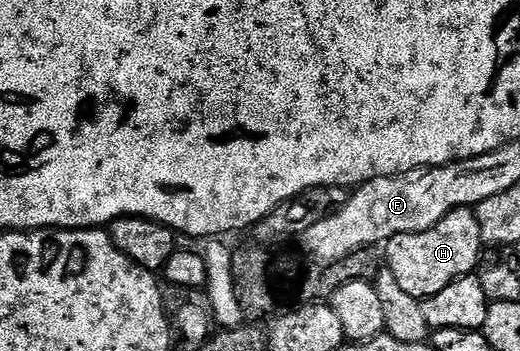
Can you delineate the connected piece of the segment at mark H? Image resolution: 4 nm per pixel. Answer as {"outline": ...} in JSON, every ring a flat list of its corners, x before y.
{"outline":[[454,208,448,216,441,218,429,230,397,234,386,241,385,268,397,278,397,286,405,290,414,300,420,302,433,294,441,294,461,276,470,276,479,268,481,255,479,248,484,247,481,226,471,208]]}

